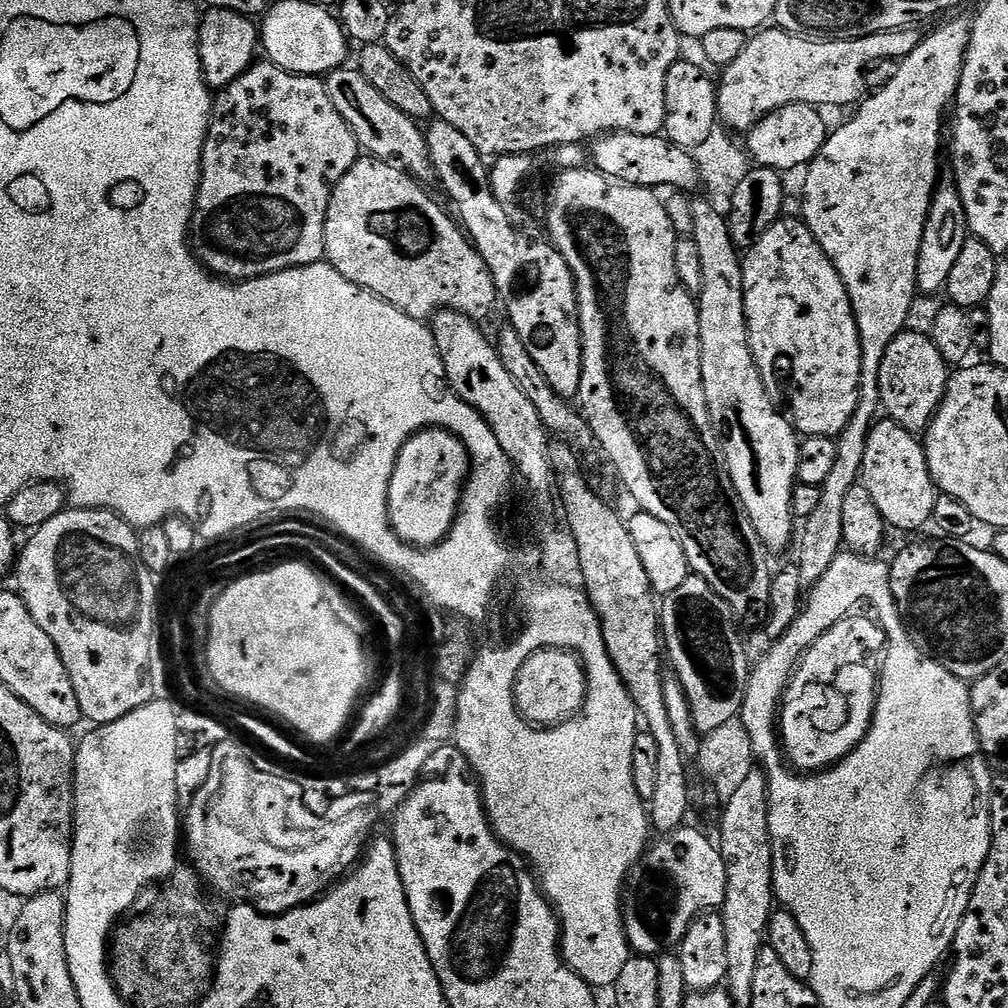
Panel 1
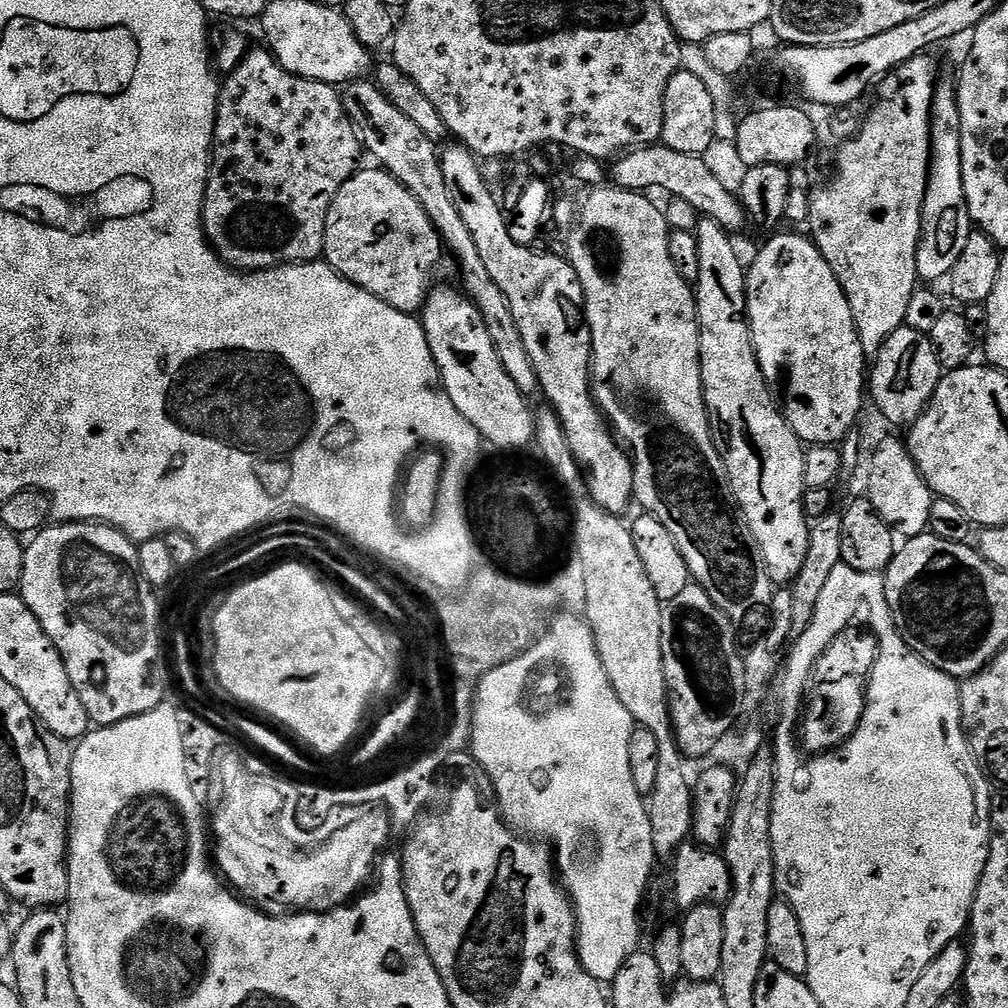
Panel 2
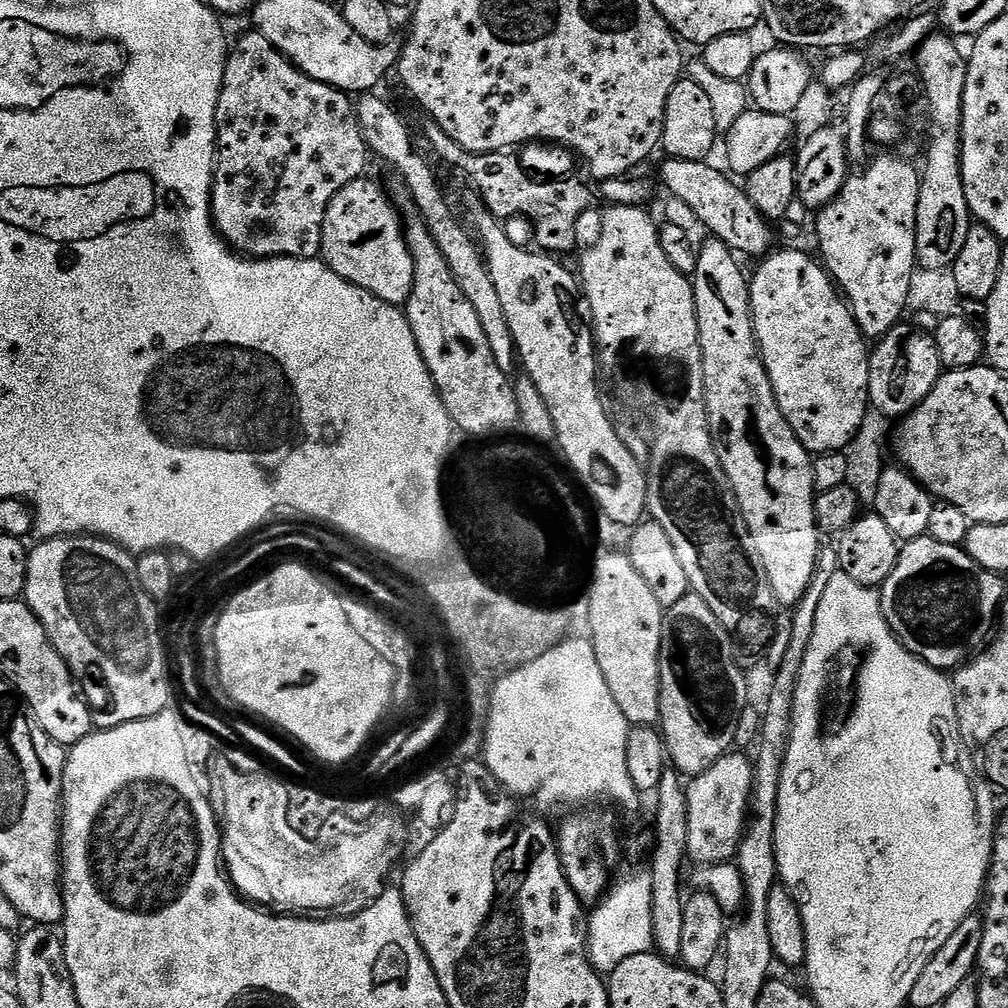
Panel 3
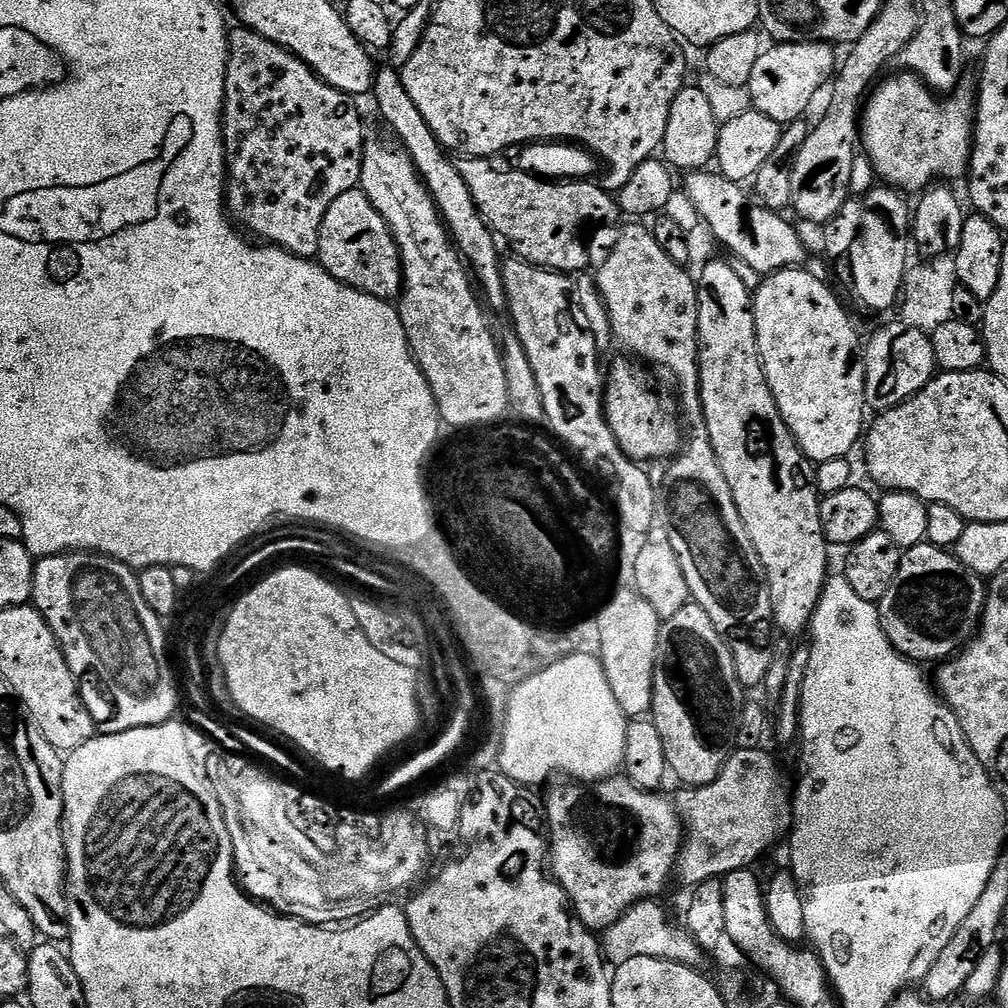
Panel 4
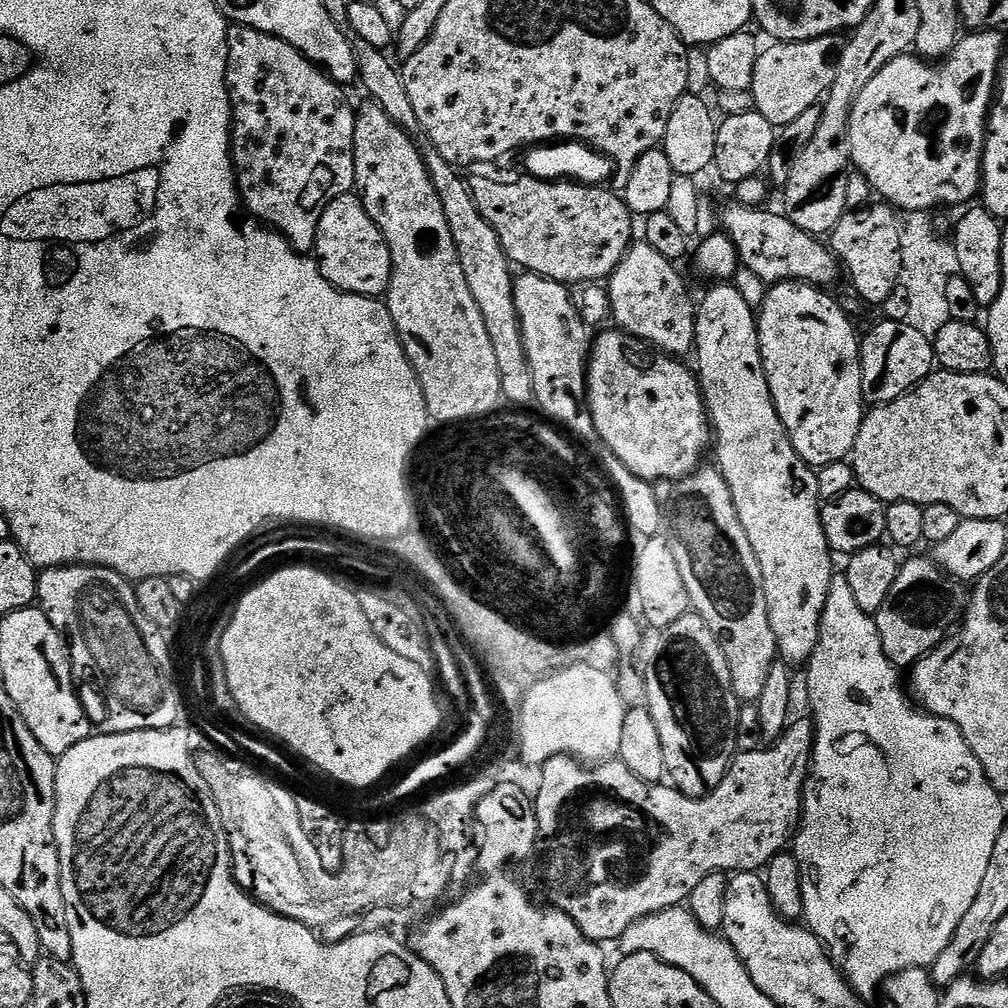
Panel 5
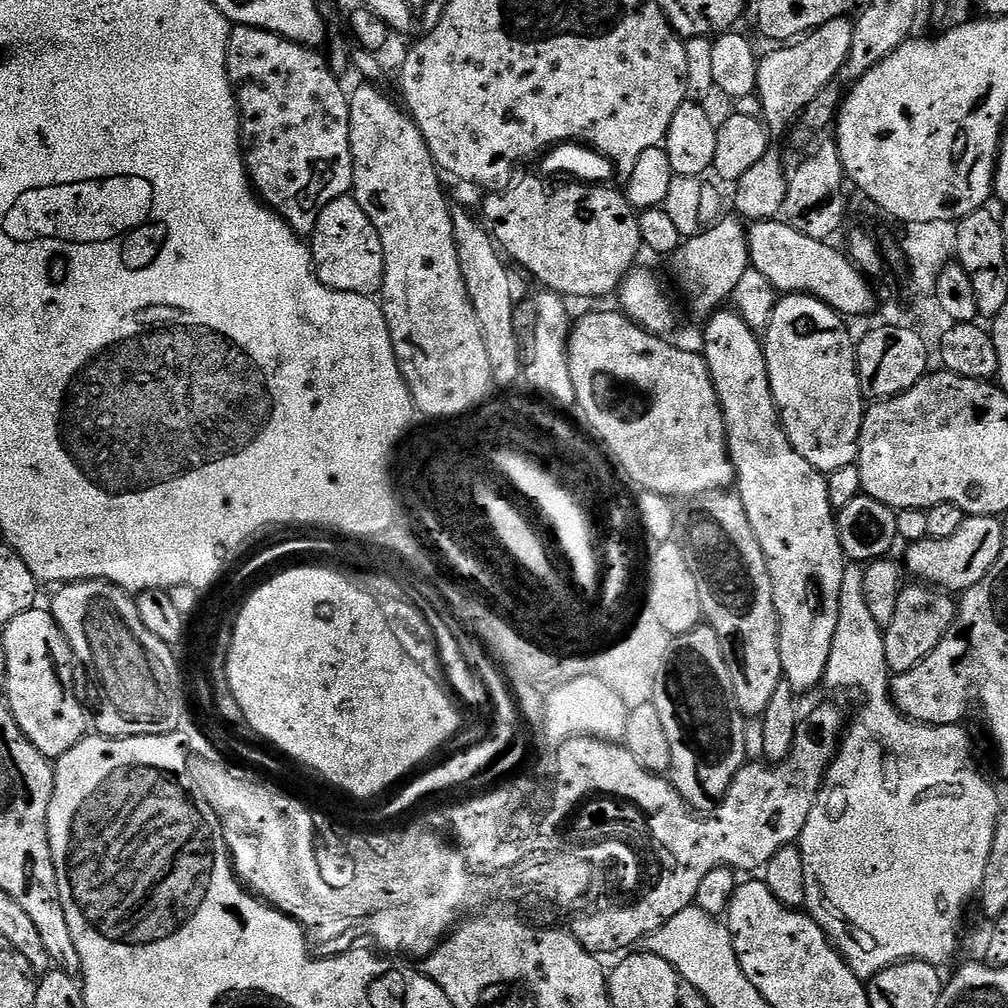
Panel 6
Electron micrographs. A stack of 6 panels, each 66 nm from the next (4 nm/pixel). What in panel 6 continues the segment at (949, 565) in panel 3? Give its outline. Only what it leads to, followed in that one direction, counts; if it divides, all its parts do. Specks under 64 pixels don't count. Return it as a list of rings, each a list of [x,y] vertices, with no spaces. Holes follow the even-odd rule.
[[[913,583],[913,588],[905,587],[898,598],[898,607],[894,609],[894,618],[890,618],[887,628],[883,629],[884,649],[889,673],[905,672],[910,670],[950,630],[956,620],[957,601],[949,593],[936,586],[925,586],[923,583]]]

